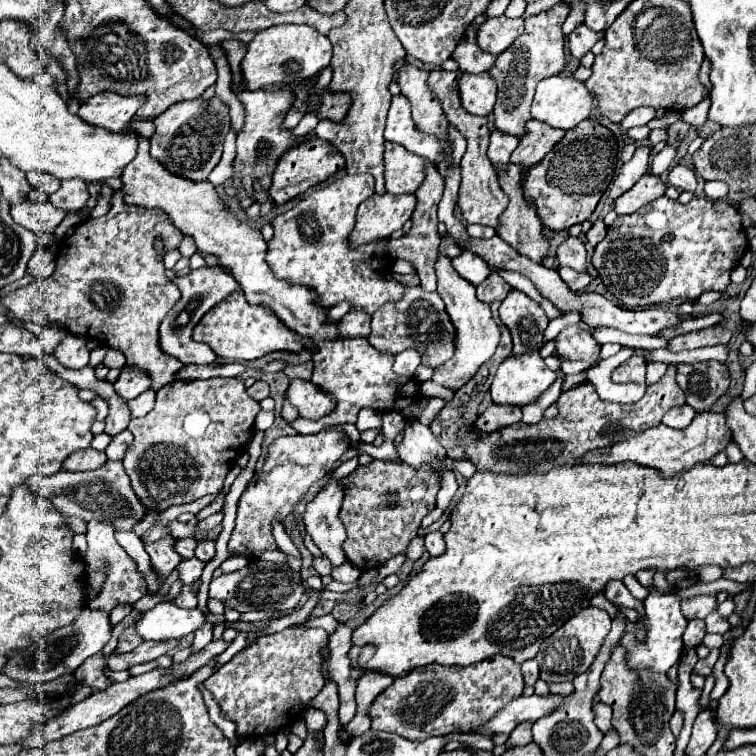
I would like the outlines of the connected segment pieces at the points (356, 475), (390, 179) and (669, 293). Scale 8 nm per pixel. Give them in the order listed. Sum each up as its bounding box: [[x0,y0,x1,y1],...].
[[340,459,442,571],[384,143,424,195],[592,197,748,307]]

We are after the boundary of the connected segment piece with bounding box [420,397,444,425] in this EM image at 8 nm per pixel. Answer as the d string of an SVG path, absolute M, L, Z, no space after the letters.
M430 399L430 403L428 403L428 407L422 411L422 417L420 417L420 423L424 423L424 425L430 425L430 421L440 413L440 409L444 407L444 401L442 399Z

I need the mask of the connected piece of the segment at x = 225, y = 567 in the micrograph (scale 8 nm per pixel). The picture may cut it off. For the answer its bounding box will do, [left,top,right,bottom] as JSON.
[220,557,248,573]

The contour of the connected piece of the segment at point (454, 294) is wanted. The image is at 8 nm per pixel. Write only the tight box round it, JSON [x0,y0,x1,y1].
[432,253,500,389]

